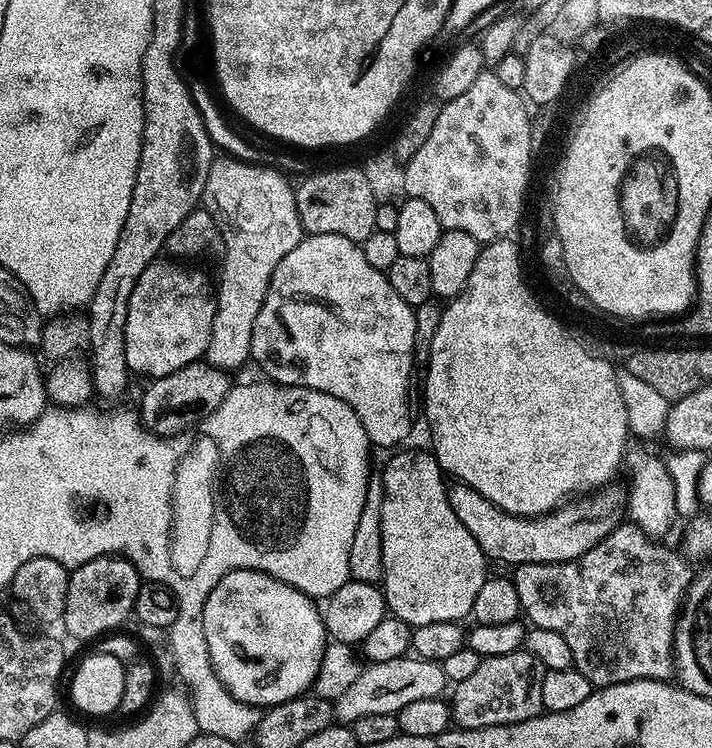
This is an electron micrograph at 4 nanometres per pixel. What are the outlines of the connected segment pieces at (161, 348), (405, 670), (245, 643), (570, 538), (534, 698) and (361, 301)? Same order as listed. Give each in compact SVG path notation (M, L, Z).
M172 258L152 260L130 294L124 327L129 373L157 380L197 363L208 351L216 313L214 288L202 273L180 264Z
M405 654L390 658L390 662L369 663L361 667L358 678L334 701L334 716L339 723L351 726L365 714L398 713L402 706L410 706L410 702L418 702L418 698L443 697L444 687L449 684L443 663L438 660L421 660Z
M255 568L231 569L227 574L220 577L217 584L212 585L210 594L204 600L204 633L206 634L206 646L210 650L210 662L214 666L214 674L218 674L222 686L227 692L234 694L236 700L253 705L260 710L267 710L276 704L305 695L316 683L316 676L319 674L320 664L323 662L325 645L330 640L328 631L324 629L324 617L321 609L313 597L294 586L284 584L281 580L276 580L269 572L261 572Z
M456 482L448 488L448 501L454 514L458 514L458 522L470 530L474 542L478 542L489 561L519 566L580 560L582 554L598 546L615 528L620 527L630 496L628 500L620 482L613 482L583 498L561 504L545 516L511 516L494 506L494 502L482 498L478 490Z
M526 650L483 657L478 670L474 670L474 674L470 674L470 678L466 678L462 683L455 685L454 691L456 693L450 696L450 707L455 727L460 730L465 728L493 728L499 724L517 724L541 715L544 712L542 678L545 671L542 662L538 662L538 658L534 658L534 654L530 654Z
M338 234L305 235L304 239L278 262L274 274L270 278L270 286L266 290L266 298L262 310L258 310L258 318L254 318L254 334L250 338L252 347L251 359L265 372L267 379L273 384L298 386L301 390L313 392L322 390L322 394L330 394L333 400L346 402L350 410L354 410L356 417L362 422L365 437L372 440L380 448L395 449L412 432L412 408L408 399L412 396L412 368L416 364L414 354L414 330L416 329L416 313L413 305L404 304L402 298L394 294L394 286L390 286L387 275L370 266L366 262L366 254L362 254L360 244L350 238L342 238Z

